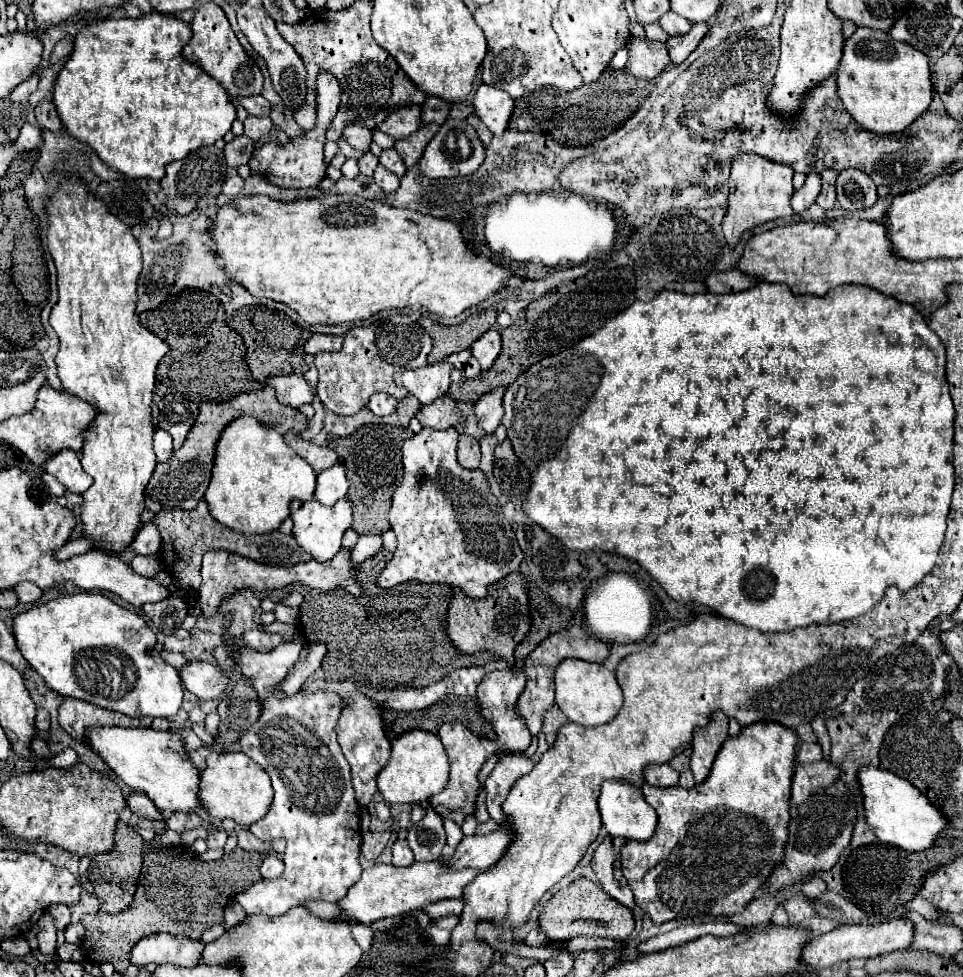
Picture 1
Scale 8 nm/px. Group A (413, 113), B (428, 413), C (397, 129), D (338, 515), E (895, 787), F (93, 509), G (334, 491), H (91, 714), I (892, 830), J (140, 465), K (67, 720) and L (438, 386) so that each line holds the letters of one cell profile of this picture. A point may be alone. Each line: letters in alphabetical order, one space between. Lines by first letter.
A C
B
D
E I
F J
G
H K
L

